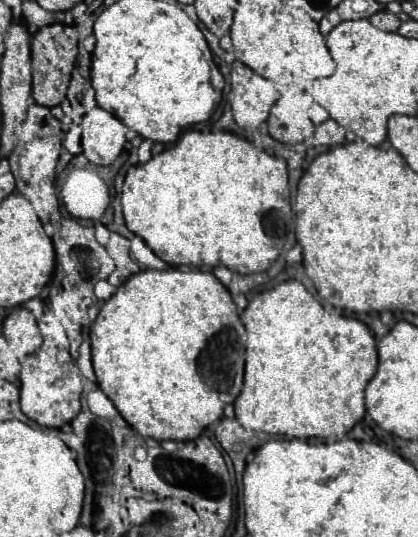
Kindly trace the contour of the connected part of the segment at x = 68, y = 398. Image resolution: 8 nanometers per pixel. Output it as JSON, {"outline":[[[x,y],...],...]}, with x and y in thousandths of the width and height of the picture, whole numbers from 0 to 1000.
{"outline":[[[112,572],[93,594],[93,616],[108,631],[103,646],[74,661],[65,661],[50,687],[50,762],[55,769],[112,795],[151,795],[170,788],[170,780],[194,765],[194,706],[184,702],[179,676],[165,657],[165,631],[132,590],[127,575]]]}

